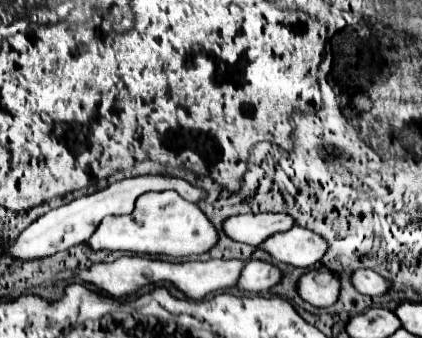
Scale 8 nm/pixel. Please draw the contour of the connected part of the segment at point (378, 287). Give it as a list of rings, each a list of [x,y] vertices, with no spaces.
[[[358,269],[358,271],[354,271],[352,281],[354,281],[354,287],[360,293],[370,295],[370,297],[374,297],[374,295],[386,295],[390,291],[390,287],[392,287],[390,281],[386,281],[382,275],[378,275],[372,269]]]

